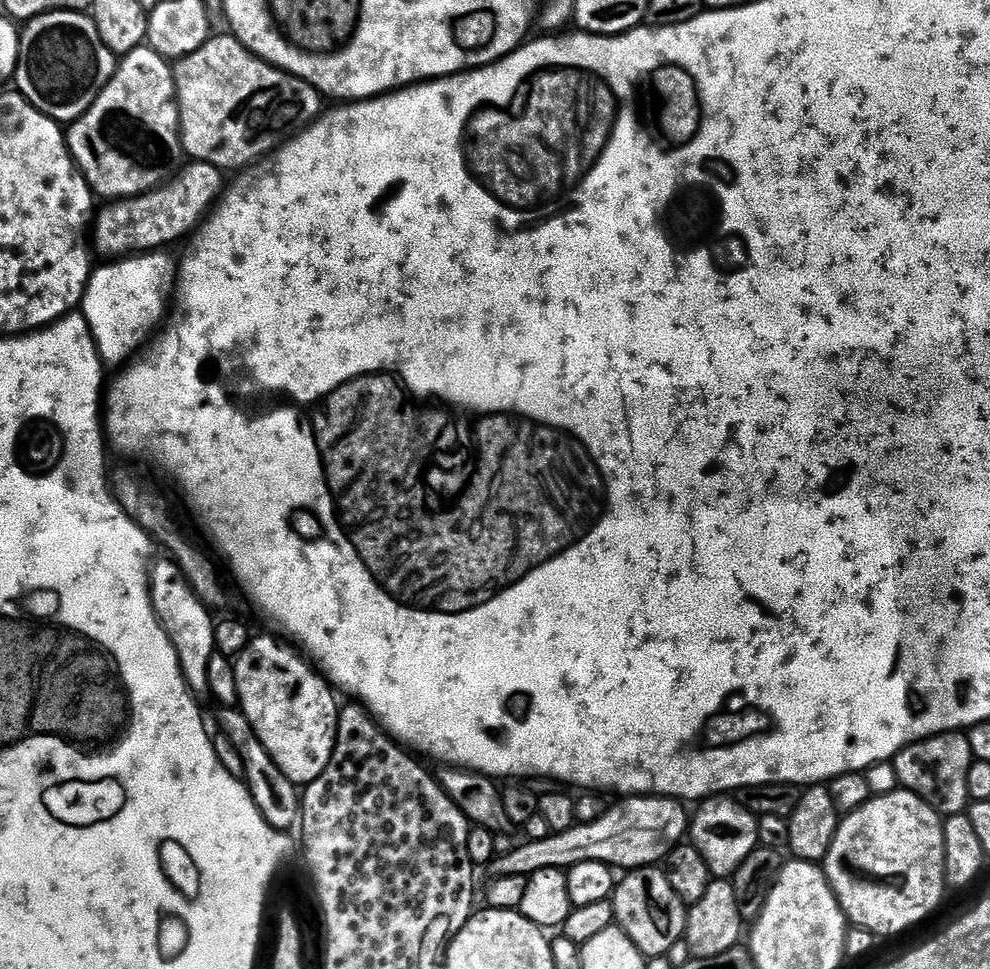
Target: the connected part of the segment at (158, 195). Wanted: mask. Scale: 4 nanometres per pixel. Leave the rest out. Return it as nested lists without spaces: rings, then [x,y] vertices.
[[[188,162],[175,176],[151,192],[105,203],[105,208],[95,213],[90,224],[90,244],[95,255],[127,258],[133,254],[167,249],[167,244],[182,239],[184,235],[187,237],[220,199],[226,184],[224,176],[221,169],[210,163]]]

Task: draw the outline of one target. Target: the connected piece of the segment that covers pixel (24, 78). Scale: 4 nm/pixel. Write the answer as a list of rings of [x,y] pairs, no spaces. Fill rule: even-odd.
[[[47,12],[23,25],[14,84],[21,96],[51,120],[71,122],[94,106],[98,94],[116,73],[117,63],[118,57],[102,42],[91,15]]]

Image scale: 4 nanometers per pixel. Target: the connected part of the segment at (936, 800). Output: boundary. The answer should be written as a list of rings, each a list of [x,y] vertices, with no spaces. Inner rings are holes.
[[[963,731],[943,732],[906,746],[894,757],[899,787],[905,792],[921,796],[941,817],[963,813],[970,801],[966,790],[966,778],[974,759],[972,744]]]

